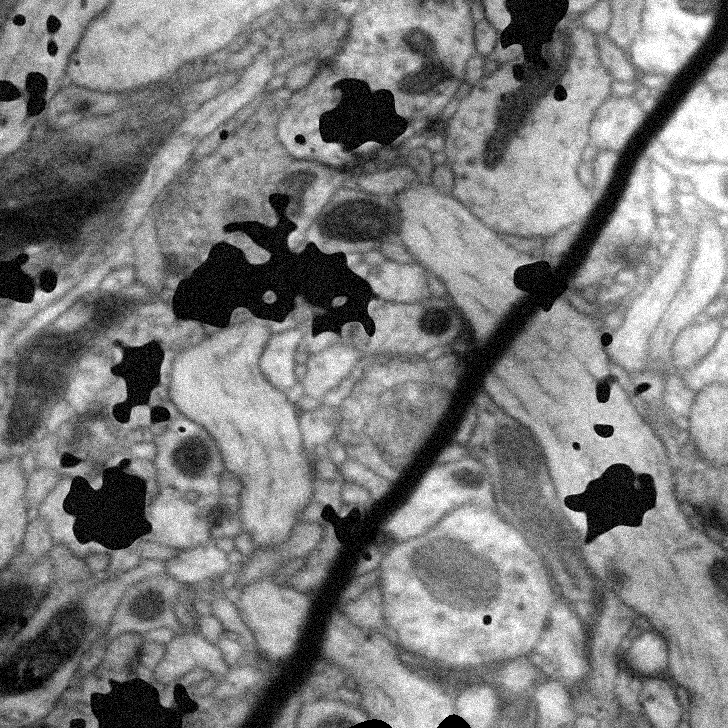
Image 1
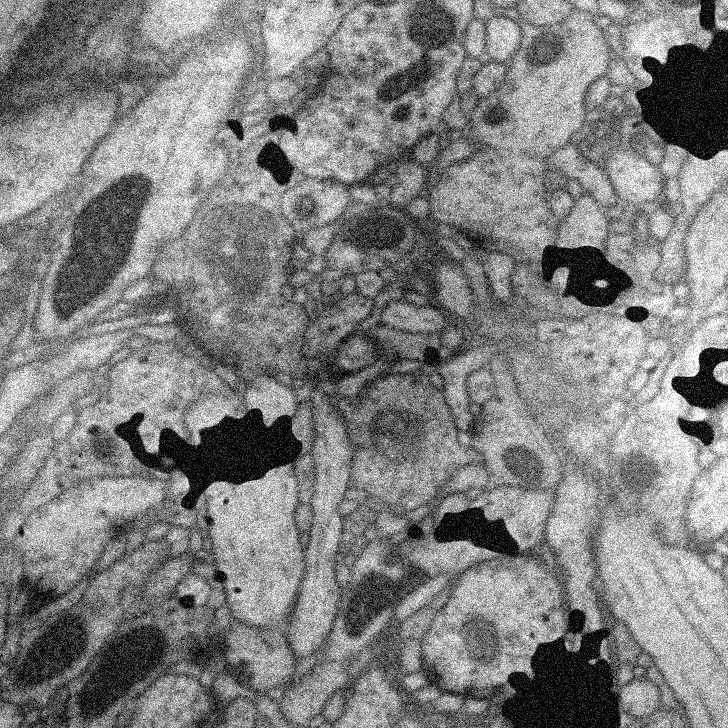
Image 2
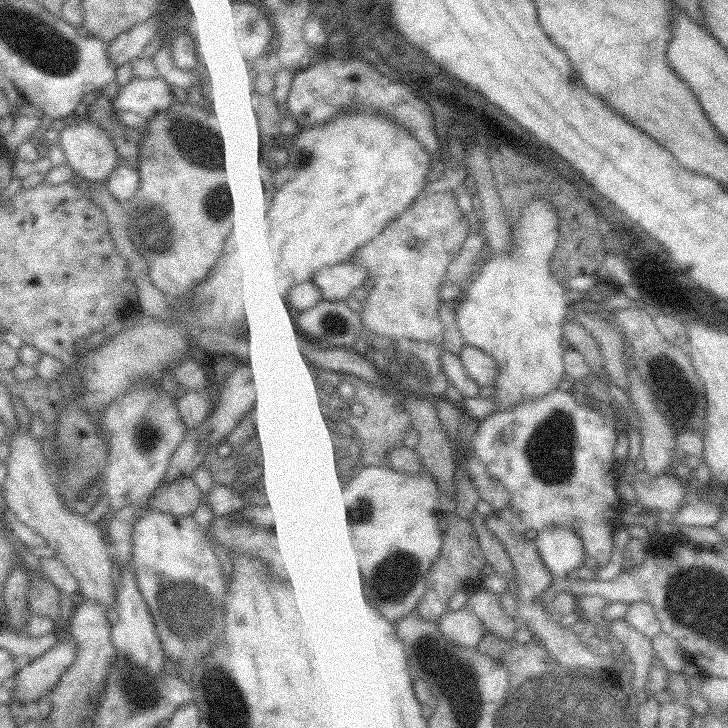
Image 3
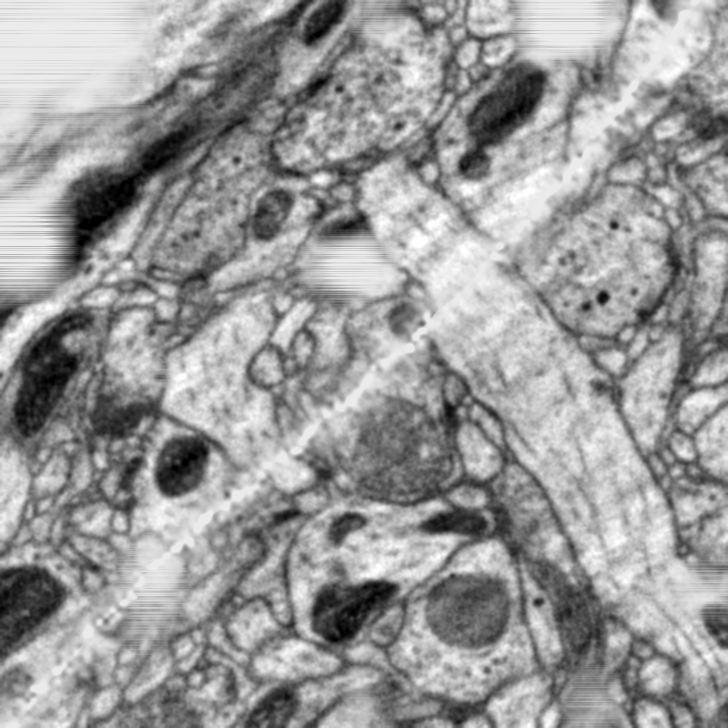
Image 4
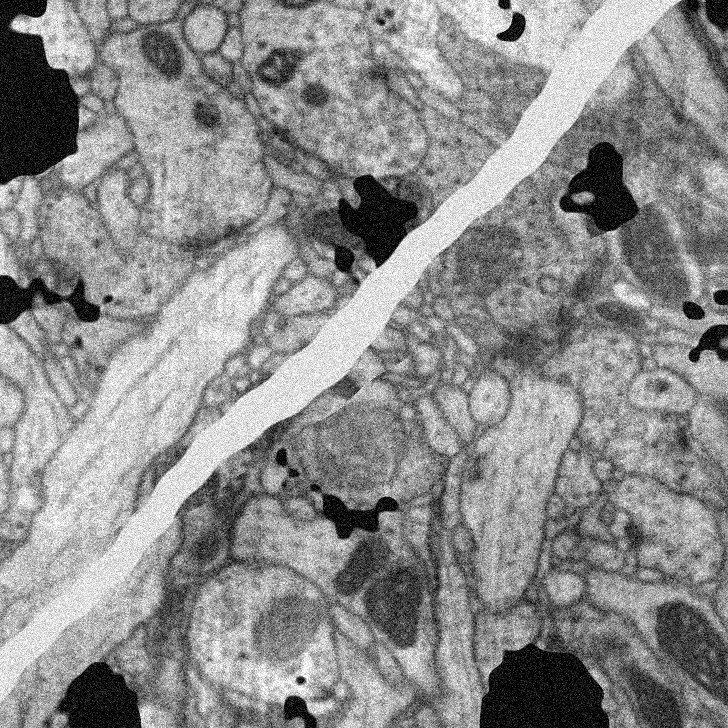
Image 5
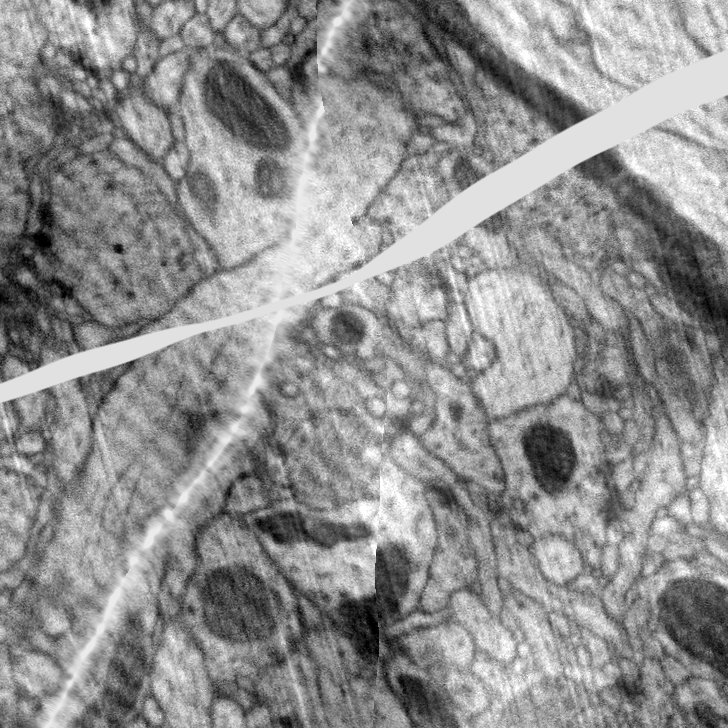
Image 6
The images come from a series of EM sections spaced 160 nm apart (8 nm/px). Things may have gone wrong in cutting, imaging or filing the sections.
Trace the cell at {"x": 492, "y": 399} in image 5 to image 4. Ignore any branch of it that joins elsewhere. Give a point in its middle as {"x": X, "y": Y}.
{"x": 267, "y": 369}

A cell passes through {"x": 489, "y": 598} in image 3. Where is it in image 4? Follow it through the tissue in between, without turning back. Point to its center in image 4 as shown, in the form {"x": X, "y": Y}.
{"x": 250, "y": 628}

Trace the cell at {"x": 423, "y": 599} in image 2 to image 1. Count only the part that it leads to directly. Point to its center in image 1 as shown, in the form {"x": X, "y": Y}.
{"x": 364, "y": 612}

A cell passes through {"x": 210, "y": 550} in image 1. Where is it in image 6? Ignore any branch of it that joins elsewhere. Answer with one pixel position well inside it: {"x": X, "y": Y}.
{"x": 557, "y": 560}

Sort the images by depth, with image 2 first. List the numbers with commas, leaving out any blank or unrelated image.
2, 5, 1, 4, 6, 3

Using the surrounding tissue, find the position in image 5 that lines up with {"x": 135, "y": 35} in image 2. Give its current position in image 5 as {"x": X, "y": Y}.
{"x": 562, "y": 28}

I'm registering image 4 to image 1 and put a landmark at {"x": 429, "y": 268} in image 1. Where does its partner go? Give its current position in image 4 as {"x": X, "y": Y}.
{"x": 411, "y": 272}

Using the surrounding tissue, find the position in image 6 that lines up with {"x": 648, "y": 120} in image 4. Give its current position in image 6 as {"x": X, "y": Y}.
{"x": 77, "y": 85}

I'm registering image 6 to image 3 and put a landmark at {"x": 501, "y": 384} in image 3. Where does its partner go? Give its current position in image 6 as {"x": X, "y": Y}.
{"x": 508, "y": 365}

